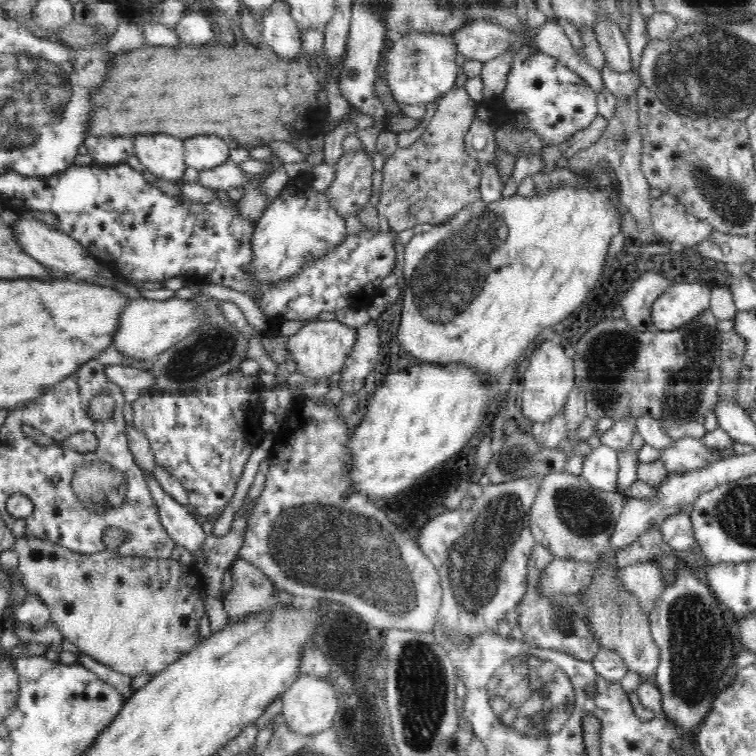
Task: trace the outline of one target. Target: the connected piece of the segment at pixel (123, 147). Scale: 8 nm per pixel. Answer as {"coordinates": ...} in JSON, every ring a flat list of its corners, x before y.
{"coordinates":[[88,136,84,140,84,146,88,150,92,160,95,164,116,165,117,163,124,163,128,156,134,155,134,140,128,136]]}

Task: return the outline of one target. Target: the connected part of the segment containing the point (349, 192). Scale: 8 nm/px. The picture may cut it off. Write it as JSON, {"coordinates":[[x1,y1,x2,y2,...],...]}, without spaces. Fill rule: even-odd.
{"coordinates":[[365,148,359,152,346,153,338,162,336,162,336,176,330,183,330,188,325,194,330,201,332,208,337,210,337,213,342,218,348,216,357,216,358,210,362,210,369,204,372,196,372,173,375,171,372,165,372,158,368,157]]}

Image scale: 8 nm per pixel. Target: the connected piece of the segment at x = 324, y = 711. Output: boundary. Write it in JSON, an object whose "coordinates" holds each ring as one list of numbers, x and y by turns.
{"coordinates":[[311,674,296,676,295,682,281,699,283,704,281,714,284,723,288,725,292,732,297,732,302,736,312,736,316,732,322,732,330,728,332,722,334,722,334,714,340,711,339,699,330,680]]}

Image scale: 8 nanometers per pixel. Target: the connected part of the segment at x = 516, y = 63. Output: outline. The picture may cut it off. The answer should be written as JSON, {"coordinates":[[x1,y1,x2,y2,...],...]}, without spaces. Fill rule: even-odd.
{"coordinates":[[529,43,518,50,506,78,506,88,497,101,506,112,516,116,512,127,534,131,546,144,567,141,578,130,590,126,599,115,597,93,592,87,555,57,536,53]]}

